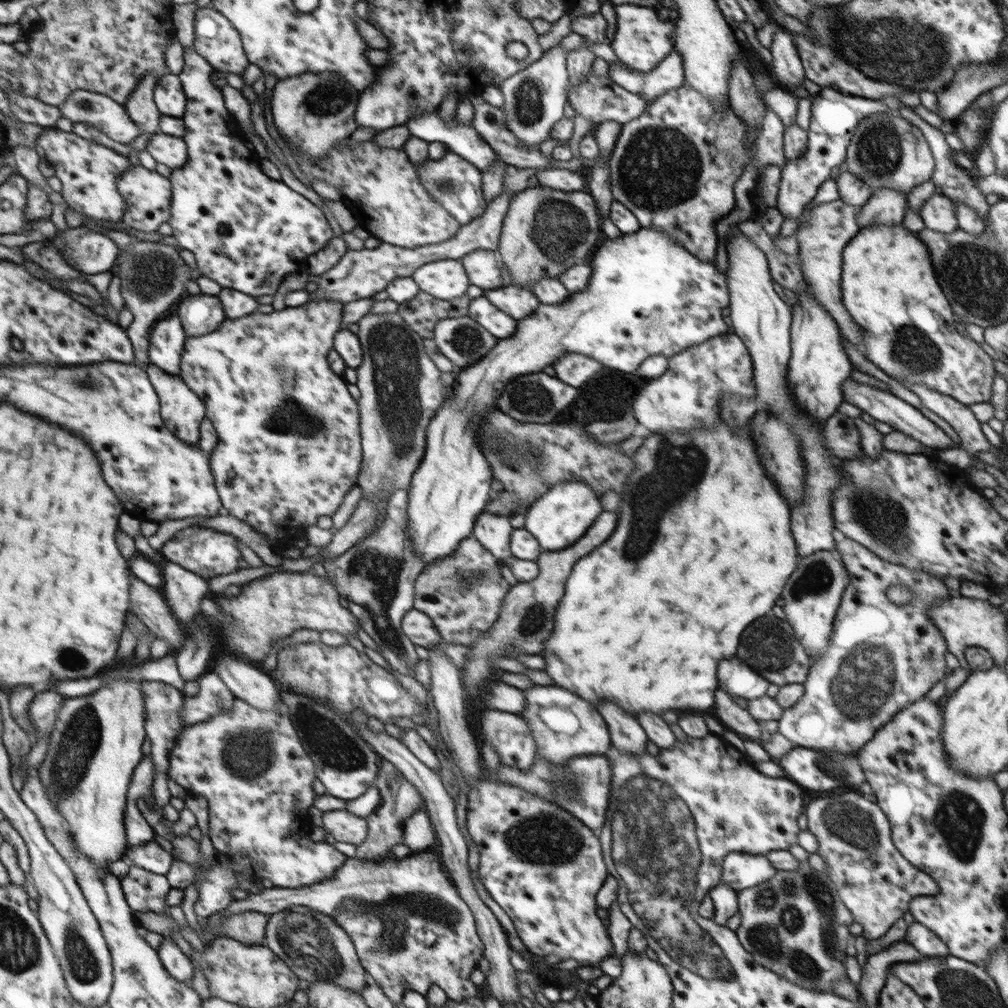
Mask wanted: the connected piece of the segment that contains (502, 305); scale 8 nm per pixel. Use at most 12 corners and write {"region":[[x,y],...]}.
{"region":[[520,285],[490,289],[484,297],[516,320],[541,303]]}

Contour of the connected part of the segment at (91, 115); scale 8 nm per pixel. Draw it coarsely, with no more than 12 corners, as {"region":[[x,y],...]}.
{"region":[[74,90],[60,106],[120,144],[141,134],[125,106],[104,93]]}

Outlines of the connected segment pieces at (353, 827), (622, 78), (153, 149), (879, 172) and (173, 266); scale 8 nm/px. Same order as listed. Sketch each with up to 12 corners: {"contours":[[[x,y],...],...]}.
{"contours":[[[346,809],[323,812],[322,829],[355,845],[368,834],[366,819]],[[673,50],[652,72],[610,64],[616,85],[652,103],[684,85],[684,63]],[[154,133],[145,149],[171,169],[190,158],[181,137]],[[892,110],[858,123],[845,163],[868,184],[910,193],[935,160]],[[134,241],[119,255],[125,331],[149,365],[150,328],[192,276],[175,246]]]}

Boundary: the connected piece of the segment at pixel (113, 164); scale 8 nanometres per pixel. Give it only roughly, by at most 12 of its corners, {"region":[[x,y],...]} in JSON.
{"region":[[74,131],[37,143],[70,210],[122,224],[128,157]]}

